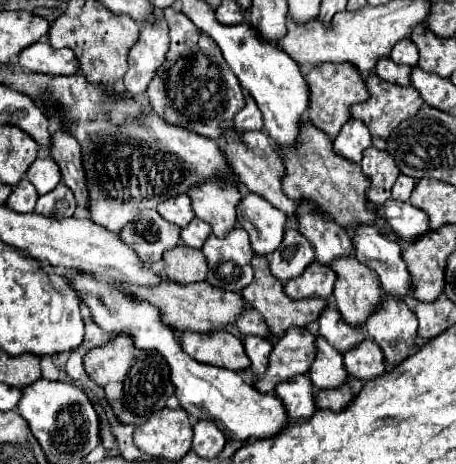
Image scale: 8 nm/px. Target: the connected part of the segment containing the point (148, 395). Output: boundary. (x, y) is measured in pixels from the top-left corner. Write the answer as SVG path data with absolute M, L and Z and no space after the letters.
M118 335L102 347L96 347L84 355L84 369L88 377L98 383L106 391L106 399L116 417L122 423L130 423L134 427L146 423L146 419L166 407L166 399L172 395L170 371L164 359L158 353L140 351L132 345L132 339L126 335Z

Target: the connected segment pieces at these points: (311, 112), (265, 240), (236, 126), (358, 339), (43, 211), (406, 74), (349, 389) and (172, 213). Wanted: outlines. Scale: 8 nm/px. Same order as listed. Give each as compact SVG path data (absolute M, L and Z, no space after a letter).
M322 63L316 65L308 75L306 81L310 85L310 107L308 107L308 117L310 123L328 137L336 137L340 133L340 127L350 119L350 105L368 101L368 89L366 83L360 75L360 71L352 63Z
M248 193L238 205L238 225L248 231L256 255L270 255L282 241L286 215L256 193Z
M246 95L244 109L240 113L236 113L232 119L232 133L242 135L246 131L260 131L260 129L264 129L262 115L260 115L254 99L250 95Z
M328 307L320 315L318 325L320 325L320 335L340 353L346 353L352 347L358 347L366 339L364 331L348 327L348 323L340 317L340 313L334 307Z
M58 185L52 193L46 193L38 199L36 203L36 213L40 215L48 215L48 217L70 217L70 199L72 199L72 215L74 215L74 209L76 209L76 199L74 199L74 193L66 187L66 185Z
M380 59L380 63L376 65L376 75L388 83L400 85L400 87L408 87L410 85L410 73L412 67L408 65L396 65L392 59Z
M348 379L348 383L336 391L316 391L316 407L338 413L346 409L360 391L362 391L360 379Z
M178 195L172 199L166 199L156 207L156 211L170 223L176 223L178 227L186 227L194 219L194 209L188 195Z

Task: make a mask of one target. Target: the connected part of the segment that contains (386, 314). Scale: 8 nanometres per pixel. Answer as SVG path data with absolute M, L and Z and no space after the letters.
M386 297L382 309L368 317L366 331L378 343L390 367L400 365L418 349L418 319L400 299Z

